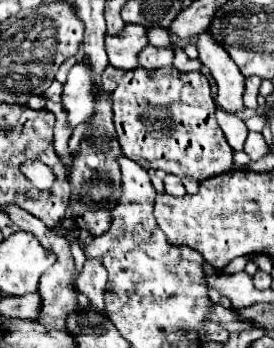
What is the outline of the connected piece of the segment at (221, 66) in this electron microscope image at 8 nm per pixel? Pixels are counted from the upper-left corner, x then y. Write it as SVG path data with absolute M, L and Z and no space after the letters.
M204 32L198 36L198 58L204 66L208 66L212 78L218 86L216 102L226 112L236 114L236 110L244 110L244 76L234 64L234 60L224 52L224 48L210 36L210 32Z

